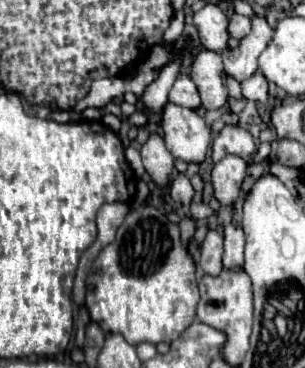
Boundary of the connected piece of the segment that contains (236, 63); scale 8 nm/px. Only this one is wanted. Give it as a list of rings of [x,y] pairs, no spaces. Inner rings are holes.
[[[256,16],[252,20],[252,32],[244,40],[240,40],[240,46],[222,52],[226,76],[232,76],[234,80],[242,82],[248,80],[254,72],[258,72],[258,56],[270,44],[272,34],[274,30],[268,26],[268,22]]]

